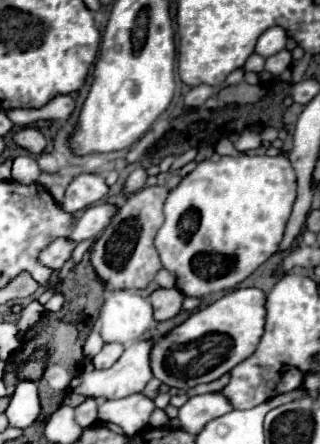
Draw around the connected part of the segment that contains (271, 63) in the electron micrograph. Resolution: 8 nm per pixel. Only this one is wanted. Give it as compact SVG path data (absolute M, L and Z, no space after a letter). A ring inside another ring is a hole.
M282 50L282 52L266 58L266 70L268 70L272 76L280 76L282 72L288 70L290 62L292 62L292 54L290 54L288 50Z

